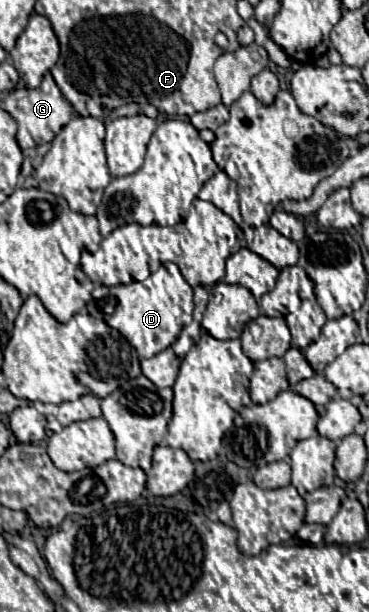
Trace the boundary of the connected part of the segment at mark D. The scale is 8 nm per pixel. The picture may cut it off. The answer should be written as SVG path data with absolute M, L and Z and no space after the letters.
M171 262L161 266L143 282L119 284L111 288L97 286L93 290L91 308L99 310L103 320L111 328L119 330L139 356L151 358L169 348L177 340L181 328L193 320L193 295L194 291L185 282L178 266Z

